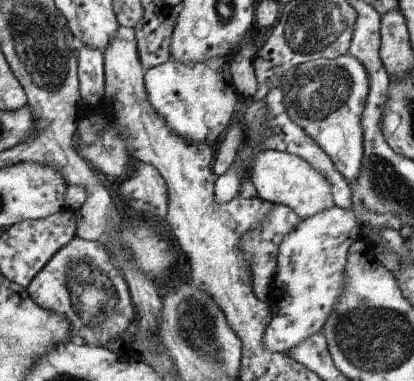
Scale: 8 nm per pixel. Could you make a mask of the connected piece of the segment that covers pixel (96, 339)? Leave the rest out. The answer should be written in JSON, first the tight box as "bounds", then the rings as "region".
{"bounds":[26,236,135,347],"region":[[[76,236],[53,255],[27,285],[26,291],[40,307],[69,319],[75,340],[89,346],[104,347],[105,343],[124,335],[131,321],[135,320],[127,283],[111,261],[108,249],[101,242]]]}

